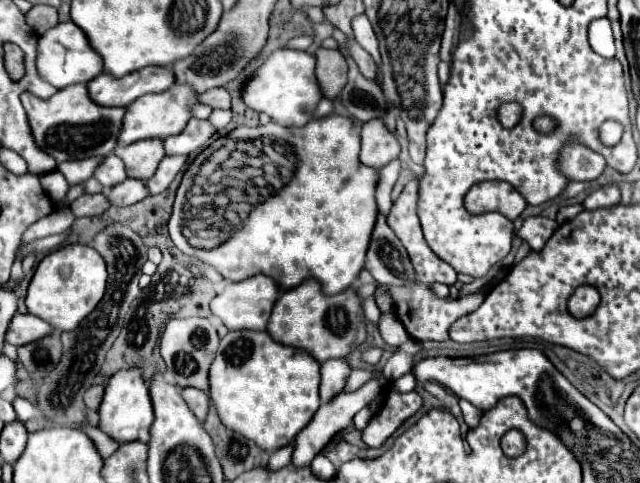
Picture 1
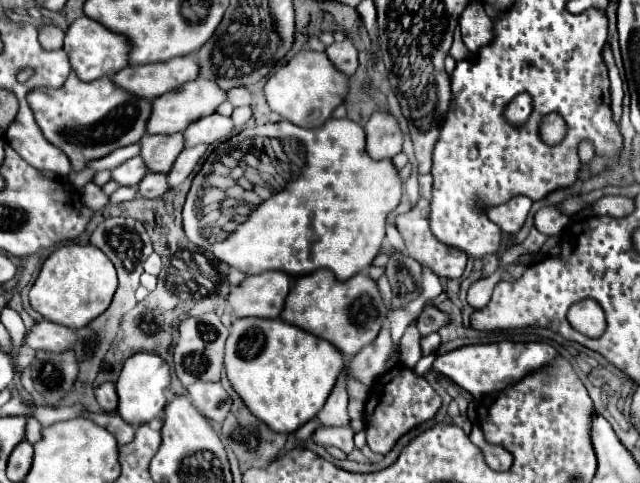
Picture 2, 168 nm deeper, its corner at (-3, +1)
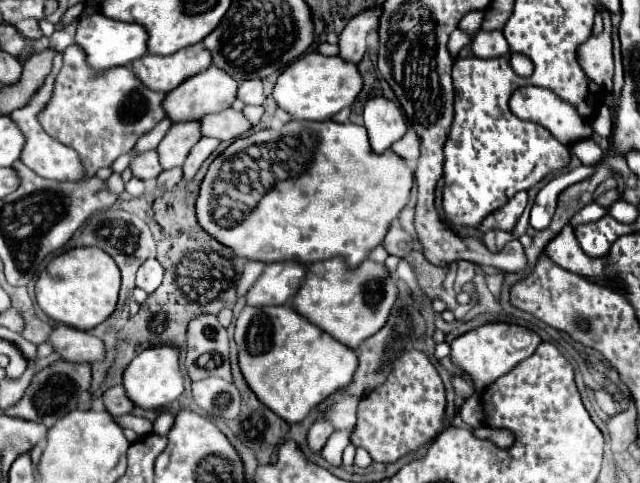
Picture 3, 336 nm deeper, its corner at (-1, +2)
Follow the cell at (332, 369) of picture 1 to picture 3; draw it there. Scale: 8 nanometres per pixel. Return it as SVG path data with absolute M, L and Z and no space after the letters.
M323 418L321 422L315 422L307 434L307 446L317 454L325 446L327 438L333 434L333 426Z

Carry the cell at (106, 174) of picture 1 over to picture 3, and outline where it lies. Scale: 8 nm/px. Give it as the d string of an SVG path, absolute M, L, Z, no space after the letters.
M149 150L149 152L143 152L143 154L135 156L135 160L131 162L131 170L133 170L133 176L137 176L141 180L157 178L163 172L163 168L159 164L157 150Z

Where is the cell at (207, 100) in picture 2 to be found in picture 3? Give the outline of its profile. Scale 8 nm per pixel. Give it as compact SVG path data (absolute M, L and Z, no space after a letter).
M211 64L207 70L187 78L181 86L177 86L175 90L171 90L167 94L167 116L173 122L201 120L205 114L221 112L221 110L229 108L233 104L233 100L237 98L237 88L239 88L239 80L235 80L231 74L227 74L221 68L217 68L215 64Z

